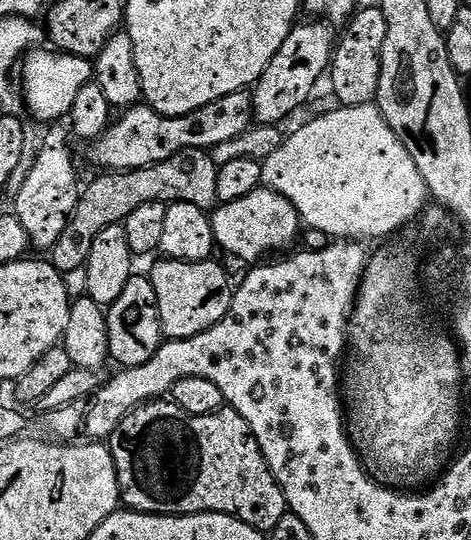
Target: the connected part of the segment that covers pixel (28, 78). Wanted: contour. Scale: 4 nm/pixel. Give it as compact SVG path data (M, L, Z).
M34 48L25 55L23 65L19 70L19 89L25 99L25 110L28 113L37 114L37 118L41 122L53 122L49 124L57 124L60 120L68 119L71 112L71 104L75 104L75 96L79 93L79 88L83 88L87 83L94 81L95 66L90 59L80 58L74 54L62 54L56 49Z

